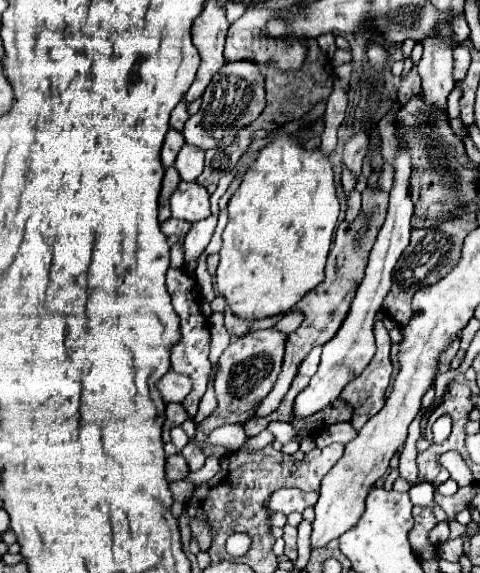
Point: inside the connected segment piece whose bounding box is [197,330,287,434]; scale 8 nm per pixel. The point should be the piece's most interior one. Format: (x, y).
(248, 369)

